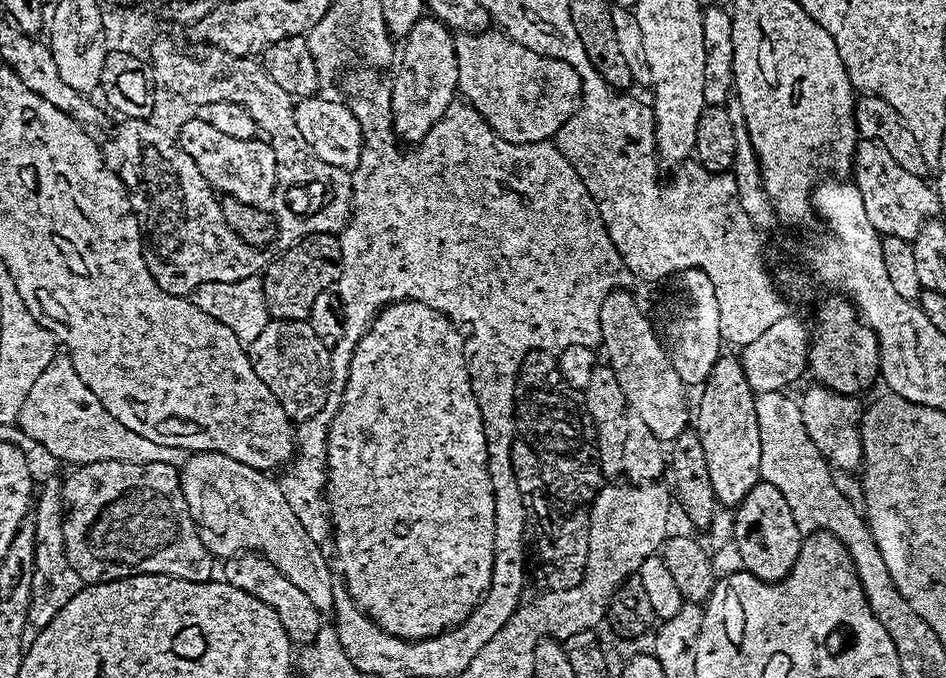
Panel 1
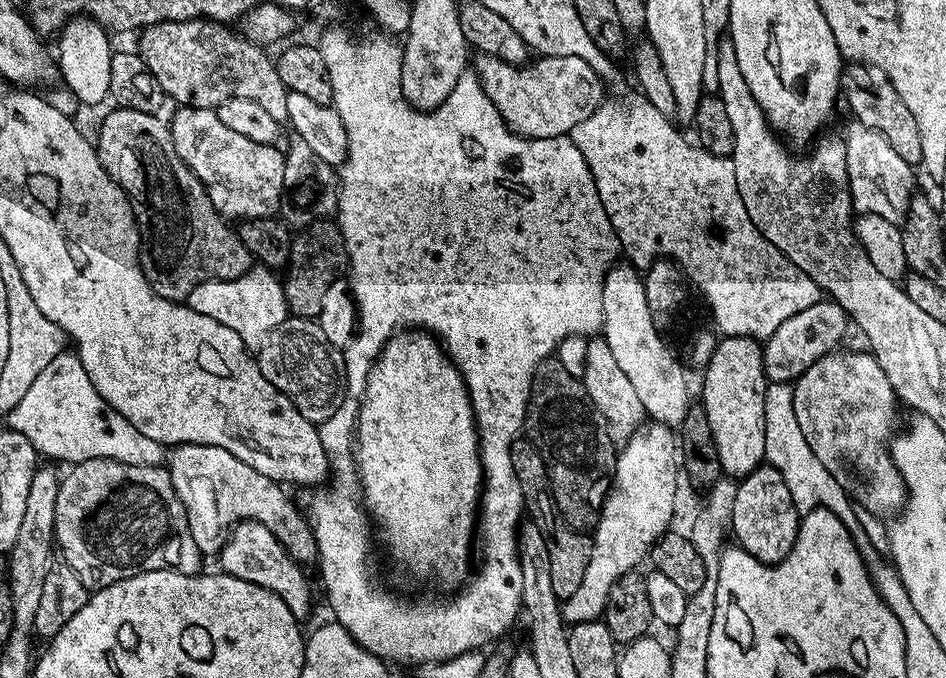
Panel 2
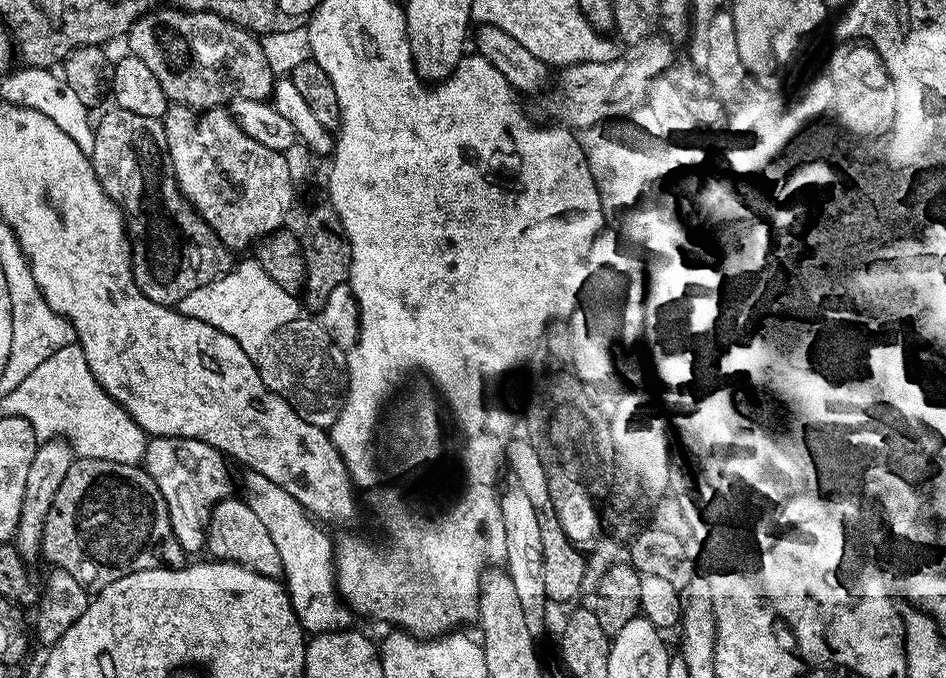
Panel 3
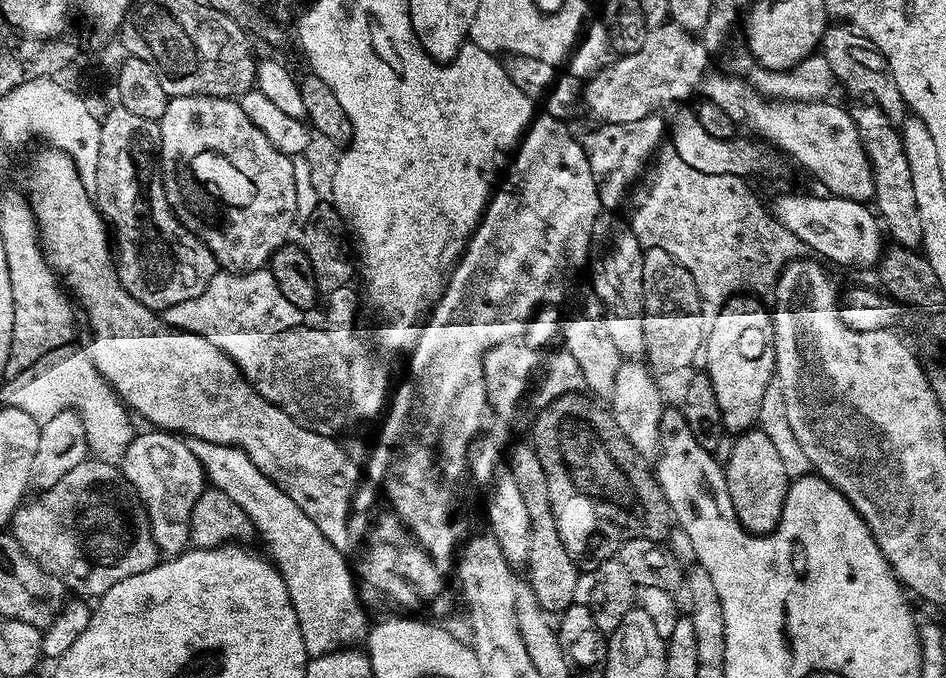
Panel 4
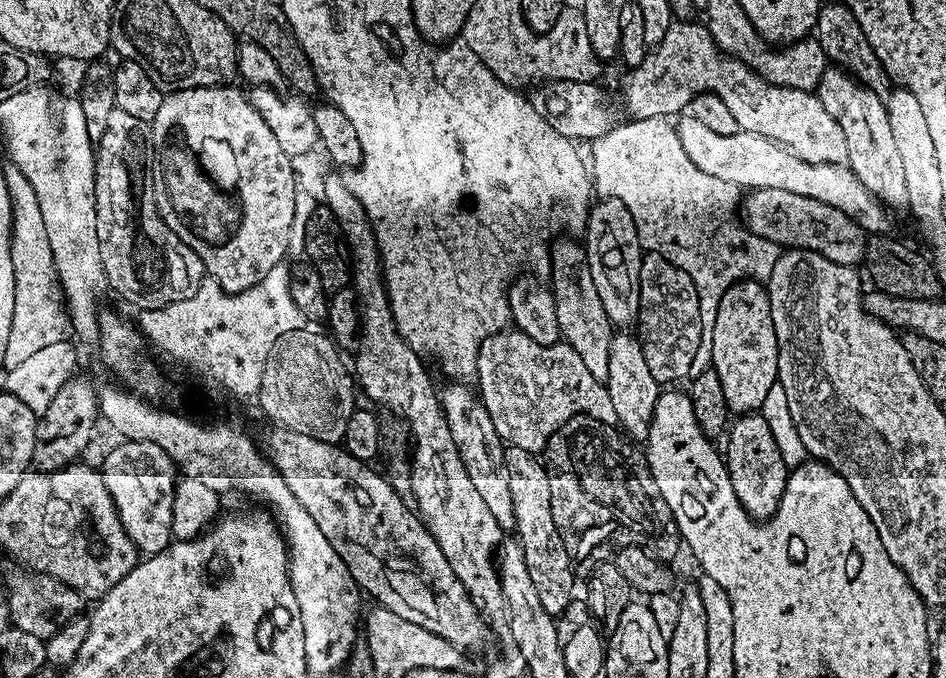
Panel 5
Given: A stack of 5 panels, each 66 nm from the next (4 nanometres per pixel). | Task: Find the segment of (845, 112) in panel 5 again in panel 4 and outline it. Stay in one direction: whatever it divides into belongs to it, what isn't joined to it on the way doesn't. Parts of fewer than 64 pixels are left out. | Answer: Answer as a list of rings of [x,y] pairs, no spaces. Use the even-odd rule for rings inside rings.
[[[868,102],[859,104],[861,105],[851,109],[850,118],[859,132],[864,152],[872,167],[872,177],[875,180],[873,201],[881,225],[895,245],[919,249],[922,246],[922,218],[919,217],[918,204],[915,201],[914,184],[904,143],[901,142],[897,127],[889,122],[880,108]]]

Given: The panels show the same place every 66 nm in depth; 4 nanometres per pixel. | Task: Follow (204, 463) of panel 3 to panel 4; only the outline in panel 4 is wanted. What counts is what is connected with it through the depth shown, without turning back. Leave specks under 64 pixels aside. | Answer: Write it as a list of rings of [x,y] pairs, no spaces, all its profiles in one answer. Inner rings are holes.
[[[165,429],[148,431],[152,432],[133,435],[120,461],[120,473],[144,502],[153,545],[171,558],[185,551],[189,543],[191,511],[206,488],[206,477],[200,460],[185,439]]]

